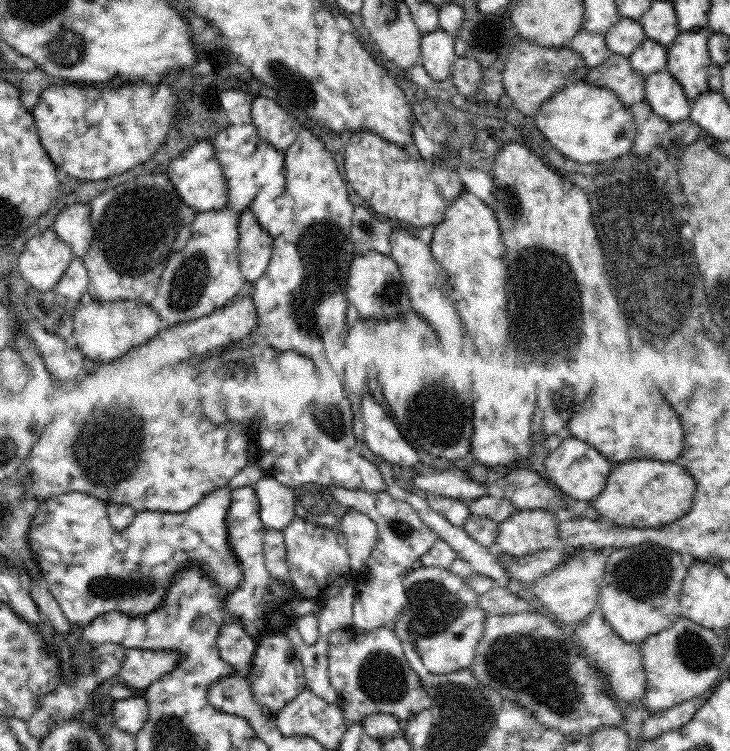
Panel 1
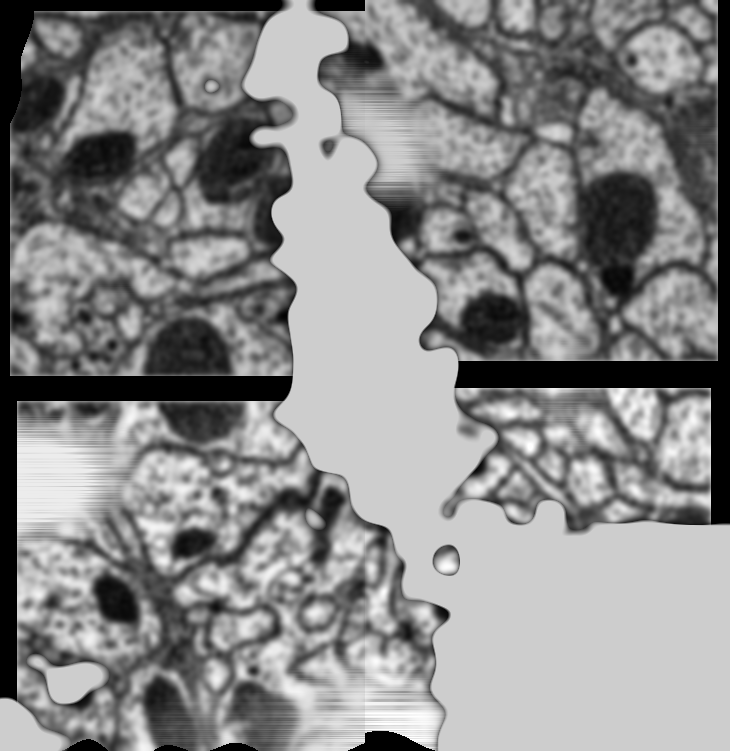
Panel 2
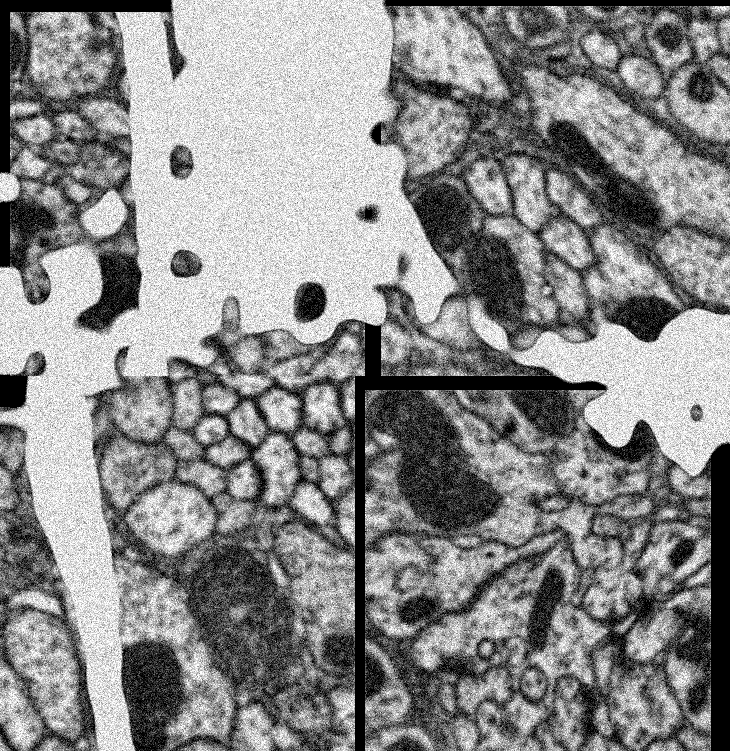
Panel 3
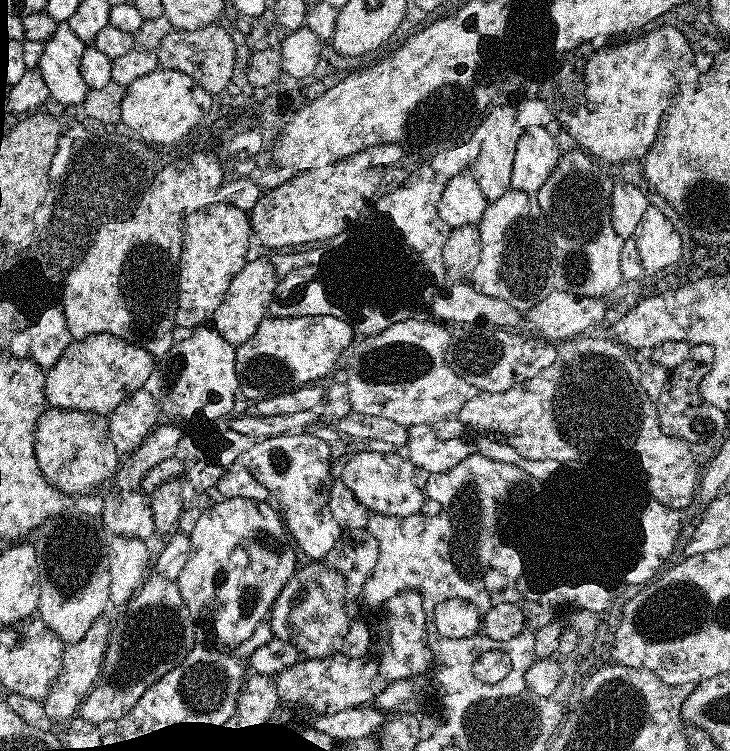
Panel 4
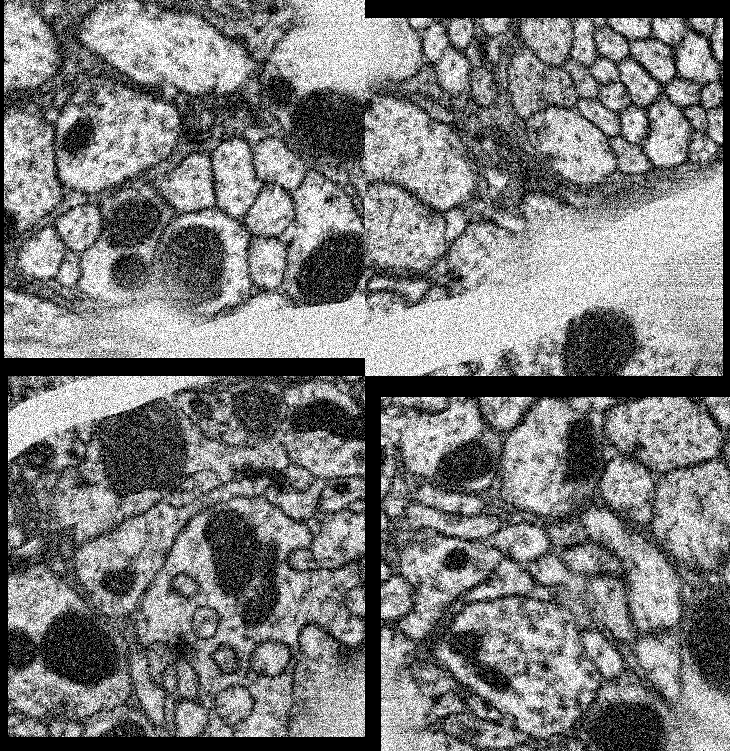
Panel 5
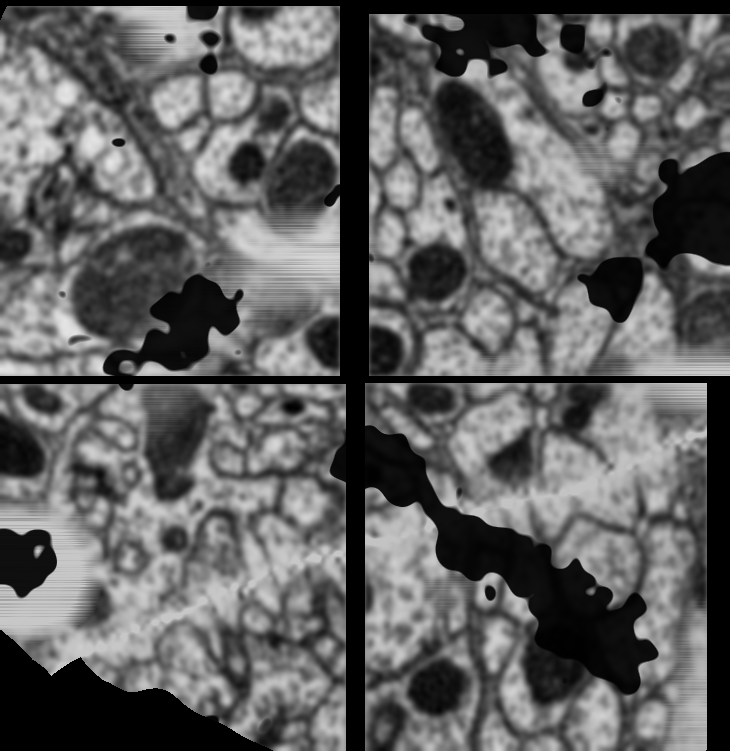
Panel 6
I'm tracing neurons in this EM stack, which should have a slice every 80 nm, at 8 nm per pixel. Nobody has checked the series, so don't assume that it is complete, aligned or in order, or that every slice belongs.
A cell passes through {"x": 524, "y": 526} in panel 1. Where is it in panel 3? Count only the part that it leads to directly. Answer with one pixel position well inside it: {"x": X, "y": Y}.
{"x": 108, "y": 167}

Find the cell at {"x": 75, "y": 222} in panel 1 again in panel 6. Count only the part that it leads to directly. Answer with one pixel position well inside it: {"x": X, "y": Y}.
{"x": 233, "y": 93}

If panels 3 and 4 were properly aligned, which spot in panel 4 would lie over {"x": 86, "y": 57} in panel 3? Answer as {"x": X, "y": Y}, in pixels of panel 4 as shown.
{"x": 181, "y": 376}

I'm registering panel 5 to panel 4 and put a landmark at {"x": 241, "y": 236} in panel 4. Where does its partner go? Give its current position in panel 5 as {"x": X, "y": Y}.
{"x": 458, "y": 253}

